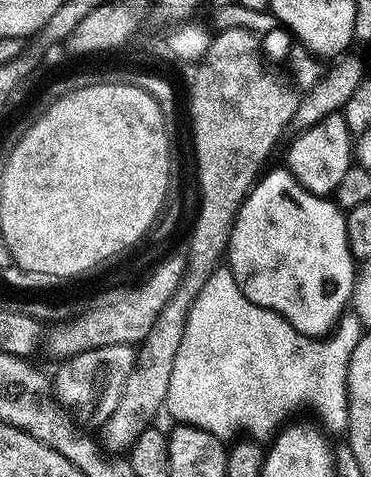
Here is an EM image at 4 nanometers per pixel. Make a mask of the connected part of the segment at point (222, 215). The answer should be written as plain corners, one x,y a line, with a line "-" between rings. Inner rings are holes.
231,28
214,33
209,39
207,52
199,60
201,66
193,78
193,87
189,90
189,118
193,121
192,153
197,155
195,172
199,187
200,205
193,219
193,231
189,234
189,251
183,254
185,271
167,304
163,304
163,312
155,316
155,324
151,324
151,332
136,347
137,362
133,366
131,376
127,376
127,384
123,384
123,396
119,396
119,408
111,412
104,426
100,427
99,438
104,449
109,452
125,452
139,440
144,430
154,425
153,417
162,413
167,388
171,388
171,368
175,364
175,352
179,352
179,344
183,341
183,328
187,328
187,316
191,312
191,304
203,292
203,284
211,280
218,266
222,265
229,248
229,237
237,219
239,208
245,203
245,197
253,188
259,175
266,169
265,161
273,154
277,141
290,129
297,111
299,94
288,81
280,82
265,67
265,58
261,55
262,39
250,30

